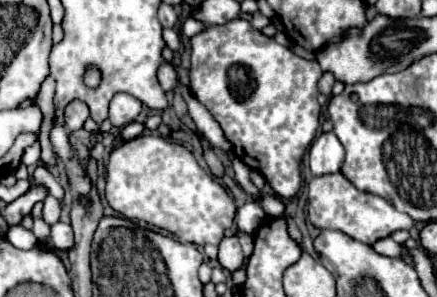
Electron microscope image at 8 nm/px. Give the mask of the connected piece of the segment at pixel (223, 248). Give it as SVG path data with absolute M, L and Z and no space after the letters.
M232 235L232 237L224 237L218 245L218 261L224 269L228 271L236 271L242 263L244 263L244 255L242 255L242 249L240 249L240 241L238 241L238 235Z

